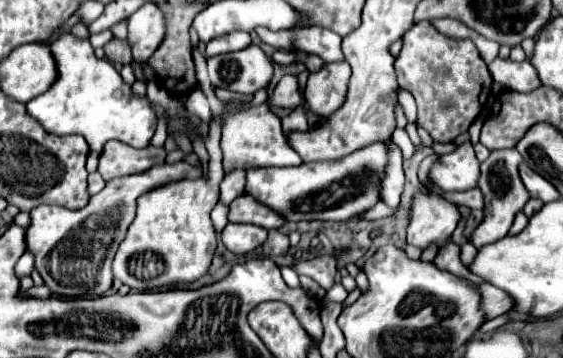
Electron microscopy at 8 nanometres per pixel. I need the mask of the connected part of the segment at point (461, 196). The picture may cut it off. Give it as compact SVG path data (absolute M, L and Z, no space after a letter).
M468 189L468 191L460 191L460 193L442 193L448 201L458 203L458 205L466 205L470 209L482 209L484 207L484 199L482 199L482 191L478 189Z

